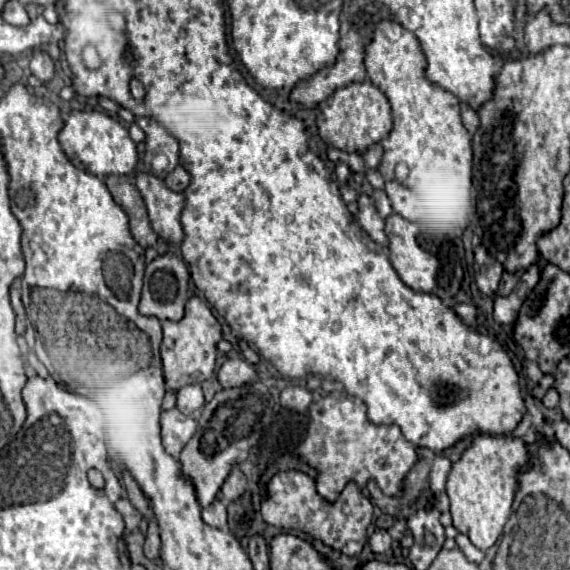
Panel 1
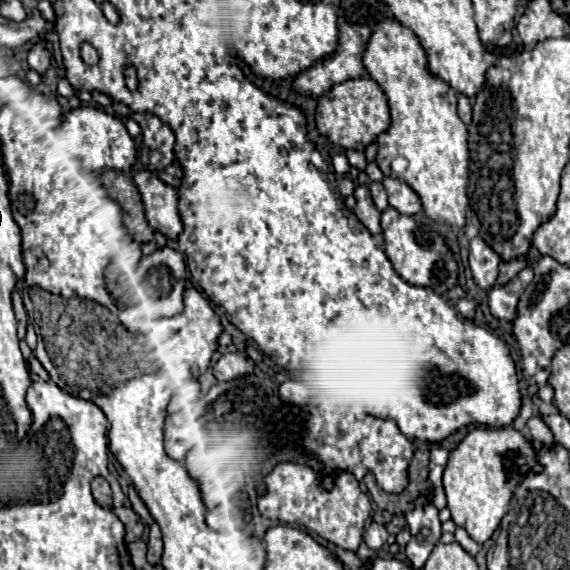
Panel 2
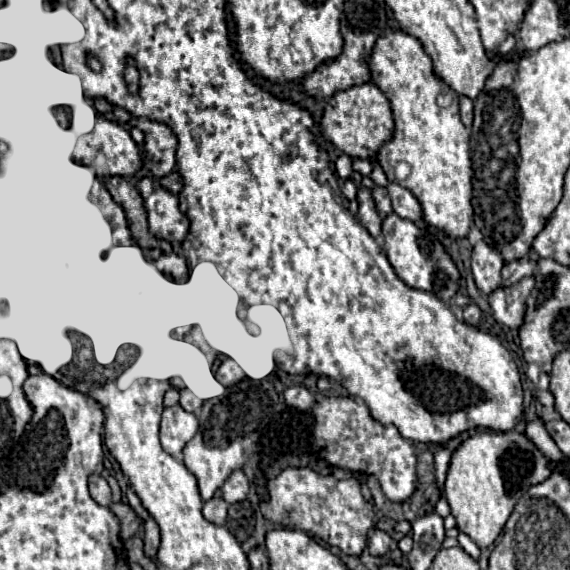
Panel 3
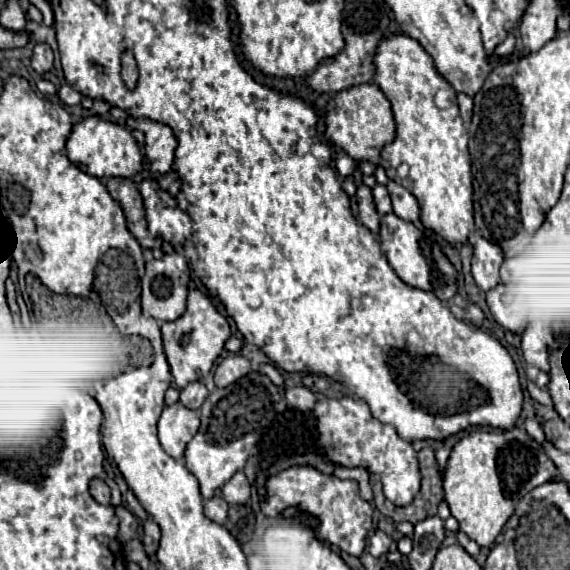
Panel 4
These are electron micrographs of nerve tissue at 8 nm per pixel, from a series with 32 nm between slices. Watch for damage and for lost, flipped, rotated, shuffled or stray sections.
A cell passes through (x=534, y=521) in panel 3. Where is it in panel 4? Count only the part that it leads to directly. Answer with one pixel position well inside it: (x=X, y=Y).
(x=546, y=554)

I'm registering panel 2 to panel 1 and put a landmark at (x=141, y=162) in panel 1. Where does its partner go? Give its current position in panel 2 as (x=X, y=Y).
(x=138, y=156)

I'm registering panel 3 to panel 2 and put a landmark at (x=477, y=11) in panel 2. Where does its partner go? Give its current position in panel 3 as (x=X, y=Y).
(x=480, y=17)

